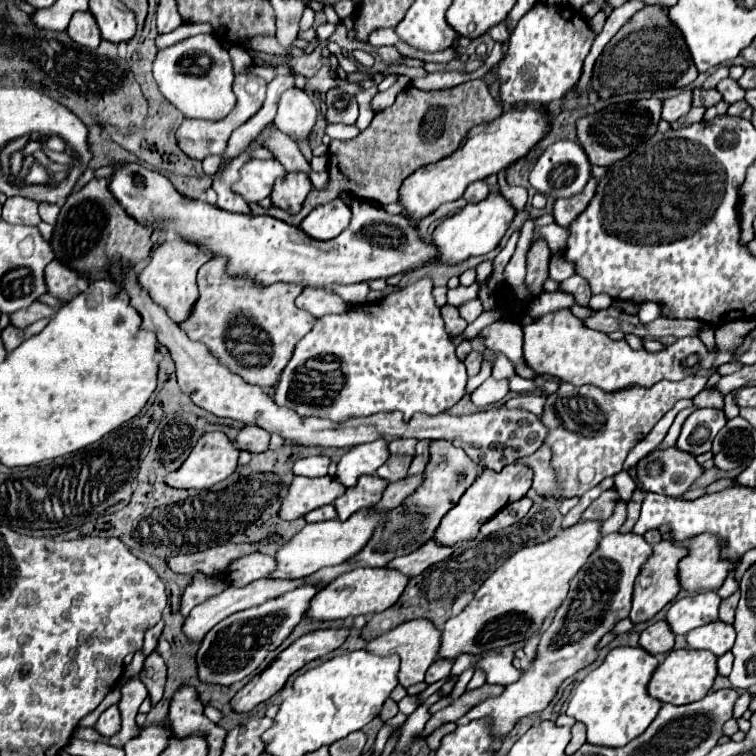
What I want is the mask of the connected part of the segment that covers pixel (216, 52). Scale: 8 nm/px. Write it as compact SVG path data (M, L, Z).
M196 34L158 50L152 72L162 96L186 118L220 120L228 116L236 104L236 96L232 94L234 70L230 56L212 34Z

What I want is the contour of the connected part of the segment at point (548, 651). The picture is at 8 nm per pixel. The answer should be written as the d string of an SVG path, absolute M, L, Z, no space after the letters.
M614 532L608 534L600 540L600 546L596 548L596 552L588 558L588 562L580 568L580 572L574 576L574 580L570 582L570 592L566 596L566 600L562 602L562 606L558 608L552 626L542 634L540 644L538 644L538 658L530 664L528 670L524 670L522 678L514 684L508 684L506 690L498 696L498 698L488 698L482 704L474 706L468 714L464 714L456 724L468 724L470 720L482 718L482 716L490 716L492 718L492 730L494 730L494 750L500 748L500 738L504 734L508 734L512 730L512 726L522 718L522 716L530 716L536 712L542 712L548 702L554 698L558 686L562 684L562 680L574 676L580 668L588 666L594 658L596 658L596 644L598 640L610 632L614 628L614 624L622 618L628 616L630 612L630 598L632 598L632 588L634 588L634 580L640 574L640 568L648 562L648 556L652 556L652 546L646 542L644 536L640 534L632 534L632 532Z

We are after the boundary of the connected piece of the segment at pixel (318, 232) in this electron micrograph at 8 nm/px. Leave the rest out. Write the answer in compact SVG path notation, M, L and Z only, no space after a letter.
M332 200L324 206L314 208L300 224L300 228L316 238L316 240L330 240L336 238L352 218L350 208L342 200Z

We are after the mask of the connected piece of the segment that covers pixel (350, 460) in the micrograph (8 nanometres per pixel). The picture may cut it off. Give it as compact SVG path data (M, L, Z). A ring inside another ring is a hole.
M374 440L368 444L358 444L350 448L338 462L338 480L348 488L362 474L376 474L376 470L388 460L390 450L386 440Z

